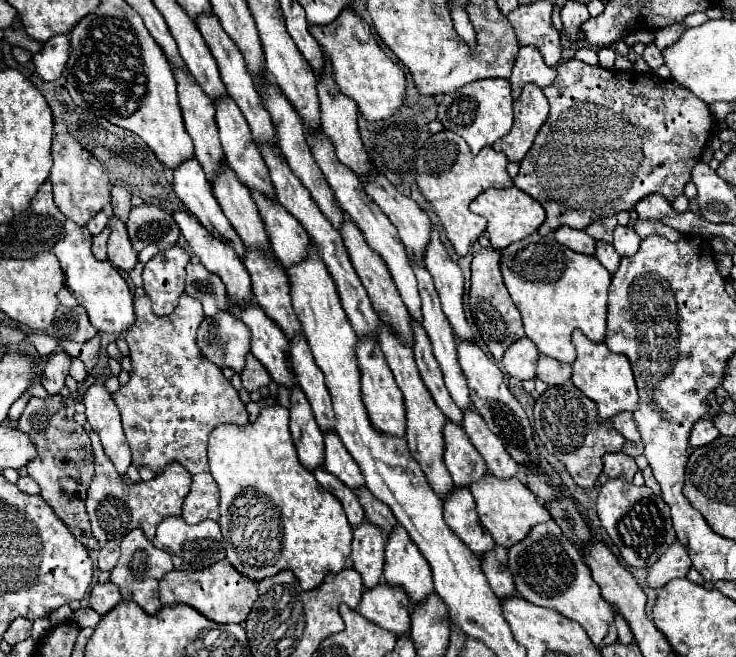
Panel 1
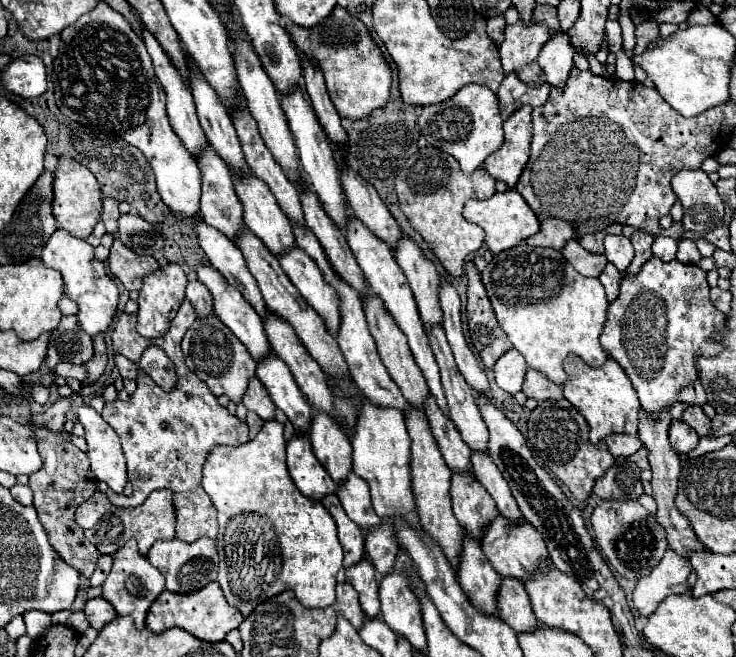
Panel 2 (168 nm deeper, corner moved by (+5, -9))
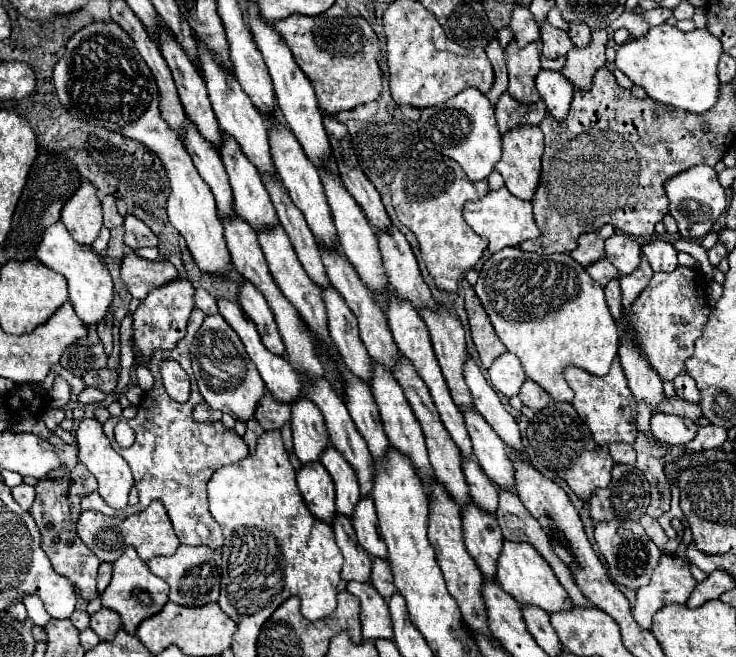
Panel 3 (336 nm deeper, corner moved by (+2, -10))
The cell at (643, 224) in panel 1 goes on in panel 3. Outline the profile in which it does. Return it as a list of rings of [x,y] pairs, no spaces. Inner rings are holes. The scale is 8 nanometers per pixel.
[[[656,240],[642,246],[642,252],[646,254],[650,266],[654,272],[672,272],[676,268],[676,248],[670,242]]]

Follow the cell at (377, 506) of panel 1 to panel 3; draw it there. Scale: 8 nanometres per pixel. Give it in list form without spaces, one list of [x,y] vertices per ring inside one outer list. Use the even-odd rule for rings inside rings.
[[[376,558],[376,560],[372,562],[370,582],[372,582],[372,586],[374,586],[384,598],[390,598],[390,596],[396,592],[396,586],[394,586],[394,582],[392,582],[390,564],[388,564],[384,558]]]

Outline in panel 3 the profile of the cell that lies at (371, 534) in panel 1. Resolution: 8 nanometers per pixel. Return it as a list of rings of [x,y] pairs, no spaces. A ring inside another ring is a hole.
[[[348,582],[346,588],[354,594],[360,604],[360,622],[362,622],[362,638],[364,640],[378,640],[378,638],[392,638],[392,622],[388,614],[386,600],[374,590],[370,582]]]

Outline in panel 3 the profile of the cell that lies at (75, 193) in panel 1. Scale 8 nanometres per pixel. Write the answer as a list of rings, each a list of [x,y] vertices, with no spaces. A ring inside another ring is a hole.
[[[82,180],[76,194],[70,196],[62,208],[62,224],[68,228],[72,238],[80,244],[90,246],[102,228],[102,206],[96,198],[96,188]]]

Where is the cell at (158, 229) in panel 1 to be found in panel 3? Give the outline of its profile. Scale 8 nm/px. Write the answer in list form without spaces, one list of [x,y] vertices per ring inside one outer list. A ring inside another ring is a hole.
[[[126,216],[124,218],[124,244],[130,246],[132,250],[138,250],[138,248],[144,248],[144,246],[158,246],[158,238],[156,234],[142,222],[138,220],[136,216]]]

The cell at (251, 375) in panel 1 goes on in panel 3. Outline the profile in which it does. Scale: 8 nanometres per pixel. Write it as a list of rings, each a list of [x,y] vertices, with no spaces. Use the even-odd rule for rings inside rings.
[[[268,392],[260,398],[254,418],[262,424],[264,430],[278,430],[282,428],[286,422],[290,422],[290,406],[278,402],[274,396],[270,396]]]

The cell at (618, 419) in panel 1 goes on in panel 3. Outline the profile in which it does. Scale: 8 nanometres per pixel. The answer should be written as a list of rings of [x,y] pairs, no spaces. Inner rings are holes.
[[[612,442],[612,444],[610,444],[610,454],[612,454],[612,458],[614,458],[616,462],[630,464],[630,466],[636,464],[636,454],[634,454],[634,446],[632,446],[632,444]]]

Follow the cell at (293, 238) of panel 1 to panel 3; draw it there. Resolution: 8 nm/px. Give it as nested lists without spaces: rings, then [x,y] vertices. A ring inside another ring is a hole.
[[[334,286],[322,288],[322,298],[328,312],[328,332],[340,352],[340,358],[356,376],[368,382],[372,362],[366,346],[362,346],[358,320],[354,318],[354,314],[350,314],[350,308],[346,306],[346,302],[342,302],[342,296],[334,290]]]

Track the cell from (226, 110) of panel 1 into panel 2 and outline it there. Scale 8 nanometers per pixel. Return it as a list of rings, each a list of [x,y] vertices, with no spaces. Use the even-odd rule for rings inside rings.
[[[233,175],[233,181],[235,181],[235,191],[243,203],[243,219],[245,219],[245,225],[251,233],[255,233],[255,237],[261,239],[261,243],[275,255],[283,255],[285,251],[289,249],[295,249],[297,243],[295,243],[295,235],[293,235],[293,227],[291,223],[287,221],[287,217],[283,217],[283,211],[279,209],[279,205],[275,205],[275,197],[273,193],[267,189],[267,185],[263,185],[255,175],[249,175],[249,177],[237,177]]]

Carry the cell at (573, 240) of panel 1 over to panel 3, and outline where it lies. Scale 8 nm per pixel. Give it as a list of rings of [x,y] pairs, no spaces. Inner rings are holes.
[[[606,258],[604,260],[598,260],[598,262],[592,262],[590,266],[586,266],[586,272],[600,286],[606,286],[612,278],[618,278],[618,270],[614,270],[614,266]]]

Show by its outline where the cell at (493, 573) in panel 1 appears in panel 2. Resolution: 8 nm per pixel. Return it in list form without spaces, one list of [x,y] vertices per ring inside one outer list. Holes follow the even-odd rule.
[[[503,579],[497,595],[497,607],[499,617],[519,633],[531,633],[539,627],[531,607],[531,599],[521,581]]]

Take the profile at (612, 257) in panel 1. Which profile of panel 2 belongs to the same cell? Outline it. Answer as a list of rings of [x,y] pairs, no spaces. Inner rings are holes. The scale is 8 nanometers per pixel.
[[[607,263],[607,267],[605,267],[605,271],[601,273],[599,281],[603,283],[603,287],[605,287],[605,291],[607,291],[607,299],[609,299],[609,301],[615,301],[615,299],[617,299],[621,277],[623,277],[623,275],[615,269],[615,265]]]

